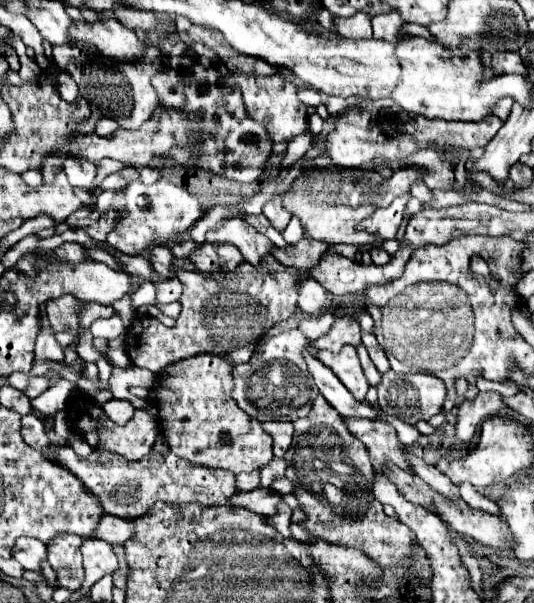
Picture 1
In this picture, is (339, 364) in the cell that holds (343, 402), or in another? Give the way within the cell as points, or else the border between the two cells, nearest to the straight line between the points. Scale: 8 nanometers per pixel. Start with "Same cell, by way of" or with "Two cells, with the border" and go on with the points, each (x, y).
Two cells, with the border (314, 352), (315, 357), (322, 364), (328, 366), (340, 379), (340, 382), (360, 402), (365, 402)

